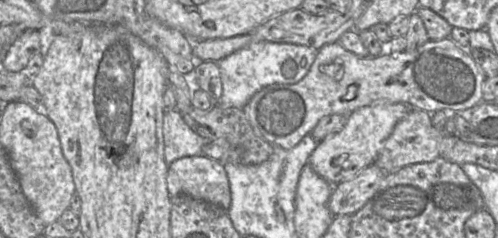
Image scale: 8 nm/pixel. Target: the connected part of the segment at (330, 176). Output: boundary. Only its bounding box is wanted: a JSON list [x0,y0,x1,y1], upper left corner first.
[308,102,411,185]

